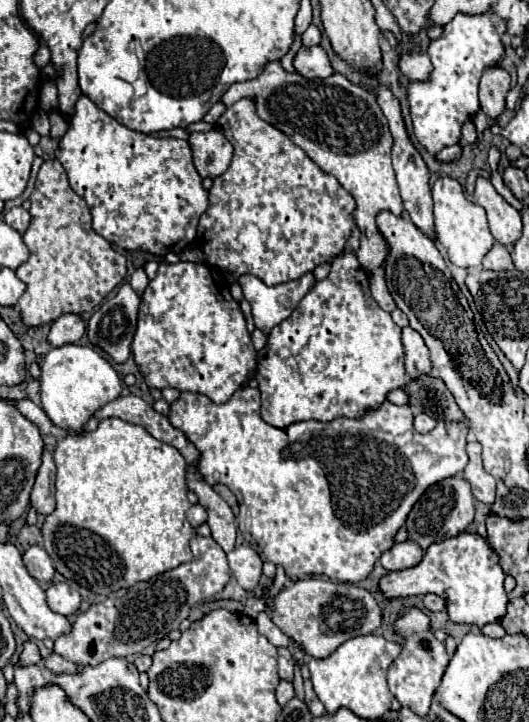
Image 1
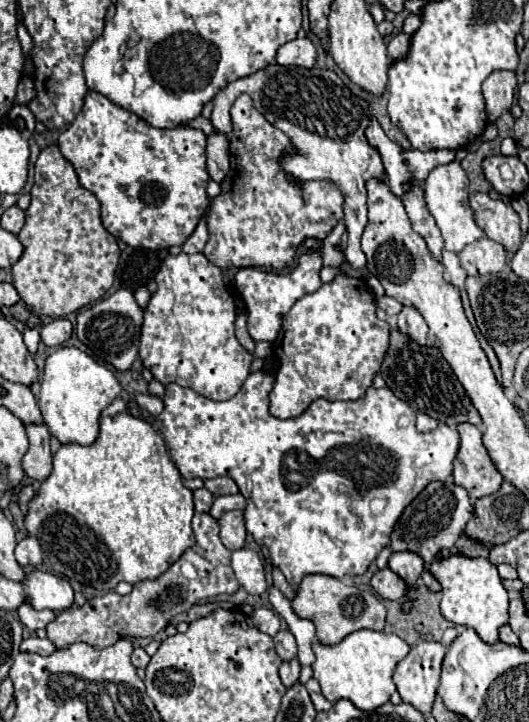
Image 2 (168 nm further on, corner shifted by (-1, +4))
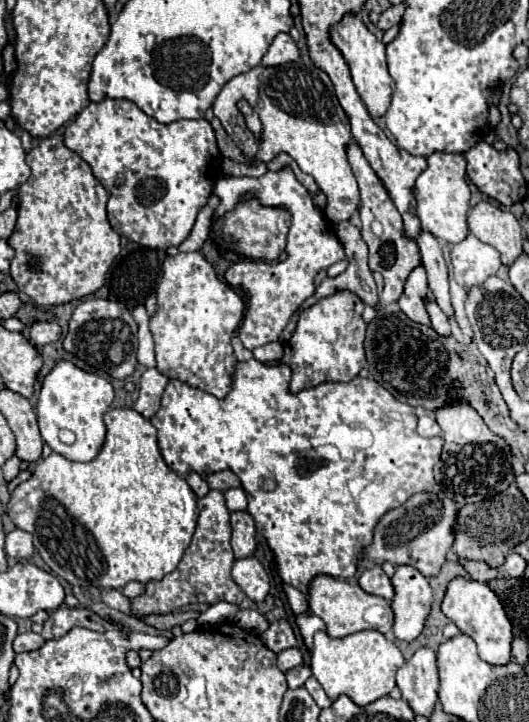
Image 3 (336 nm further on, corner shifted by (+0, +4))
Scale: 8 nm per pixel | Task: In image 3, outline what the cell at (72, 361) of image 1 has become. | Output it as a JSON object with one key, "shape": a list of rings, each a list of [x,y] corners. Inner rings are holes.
{"shape":[[[58,360],[52,372],[44,378],[38,394],[36,416],[42,440],[54,452],[66,456],[68,460],[90,462],[102,448],[106,436],[106,426],[102,422],[102,416],[110,408],[112,400],[114,400],[114,388],[106,378],[84,372],[70,360]]]}

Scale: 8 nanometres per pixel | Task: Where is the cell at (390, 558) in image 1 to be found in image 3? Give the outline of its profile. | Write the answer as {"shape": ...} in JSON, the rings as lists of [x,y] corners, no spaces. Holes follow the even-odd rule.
{"shape":[[[406,564],[396,566],[392,586],[396,592],[392,598],[394,634],[396,638],[410,642],[424,628],[424,620],[432,604],[432,588],[416,568]]]}

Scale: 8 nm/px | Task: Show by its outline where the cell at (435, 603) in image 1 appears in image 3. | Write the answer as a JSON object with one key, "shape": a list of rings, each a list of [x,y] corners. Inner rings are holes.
{"shape":[[[430,492],[414,494],[406,504],[386,512],[374,530],[374,542],[366,548],[366,558],[382,564],[410,564],[426,578],[440,572],[446,562],[448,550],[454,544],[454,524],[458,520],[458,504],[448,496],[436,496]]]}

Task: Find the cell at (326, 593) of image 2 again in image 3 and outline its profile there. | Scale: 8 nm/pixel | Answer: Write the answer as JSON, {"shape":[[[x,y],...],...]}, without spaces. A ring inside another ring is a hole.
{"shape":[[[320,574],[310,582],[308,606],[310,606],[312,614],[316,614],[324,620],[326,634],[332,636],[332,638],[344,638],[348,634],[354,634],[354,632],[360,632],[360,630],[370,630],[370,628],[382,632],[386,638],[392,638],[392,610],[390,610],[388,602],[380,596],[364,592],[358,584],[348,584],[346,580],[338,580],[338,578]],[[370,606],[378,606],[382,610],[382,612],[378,610],[378,620],[370,622],[370,620],[364,618],[364,614]]]}

